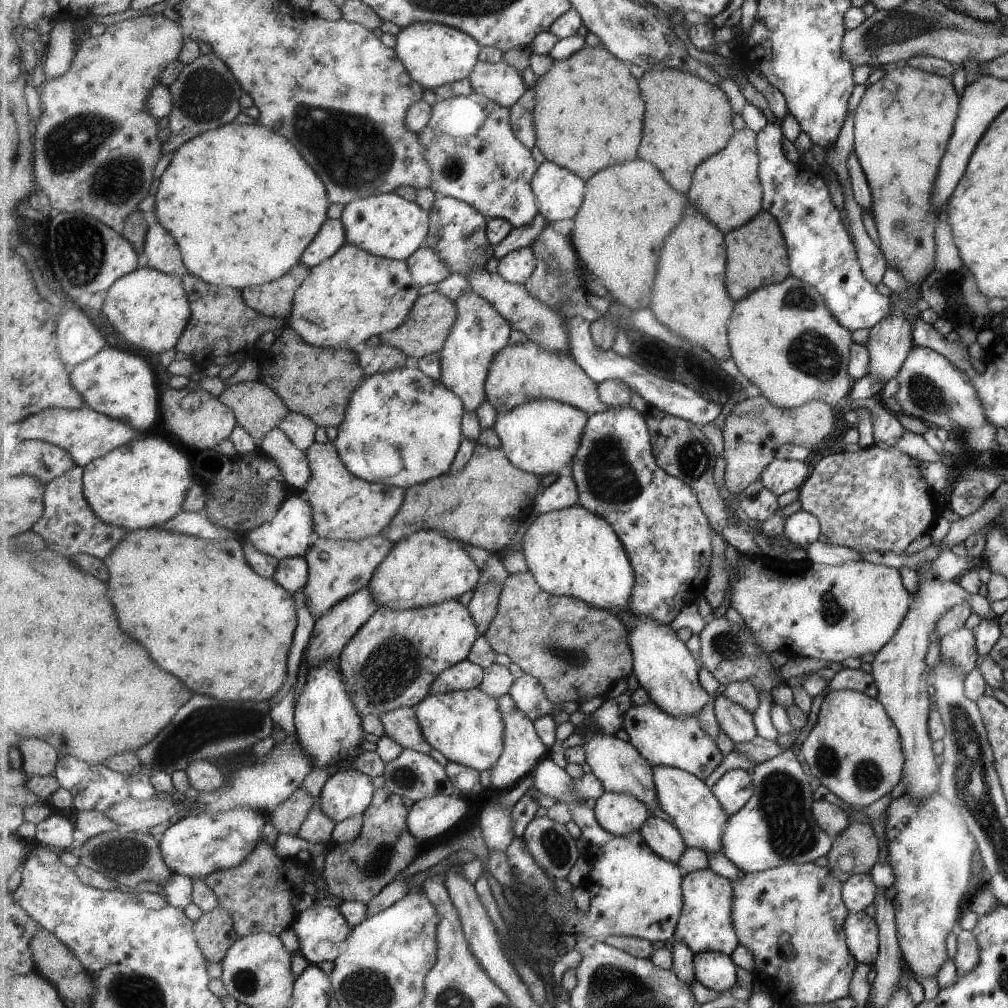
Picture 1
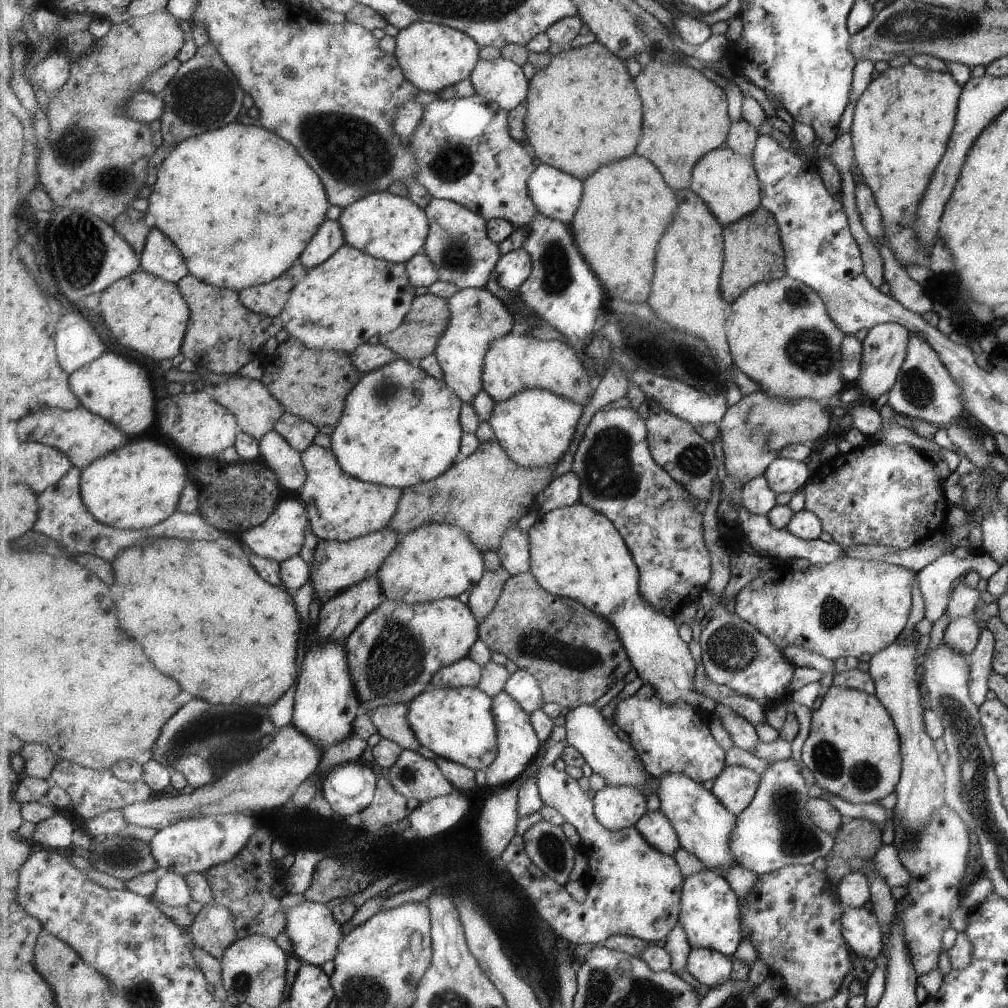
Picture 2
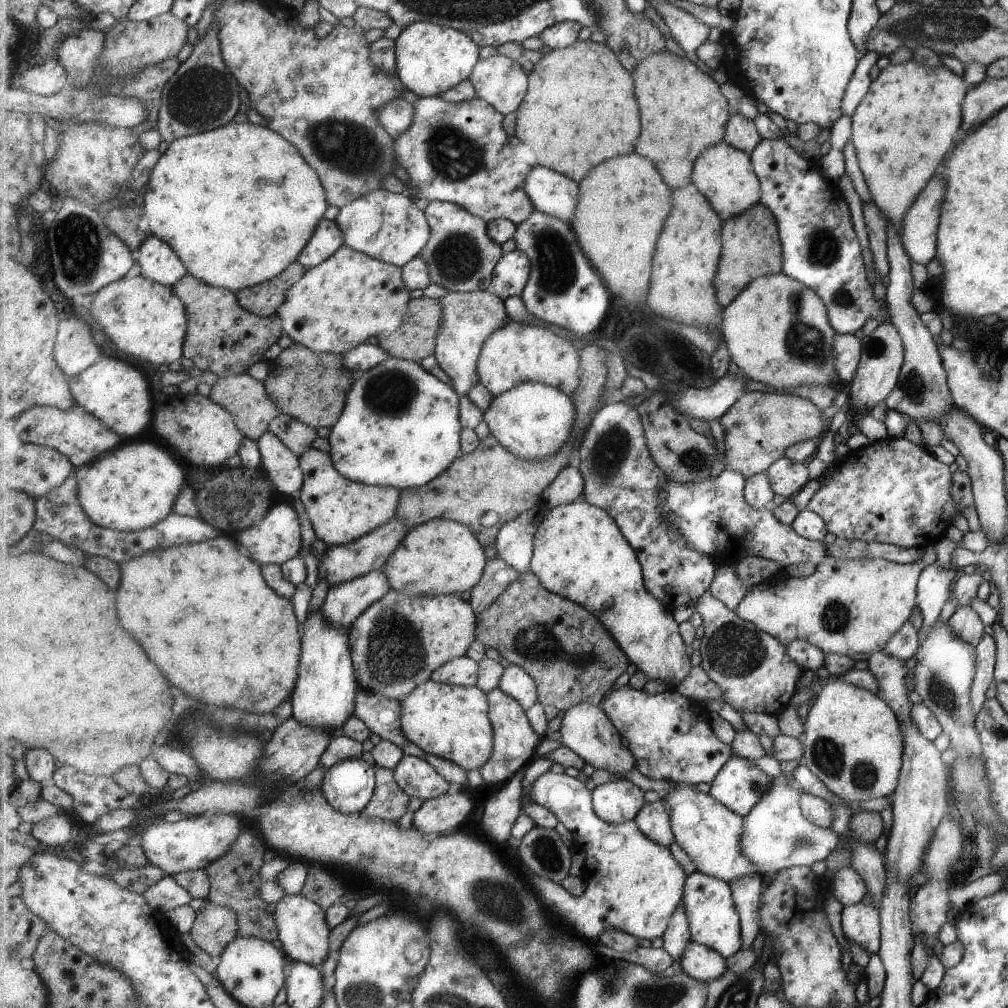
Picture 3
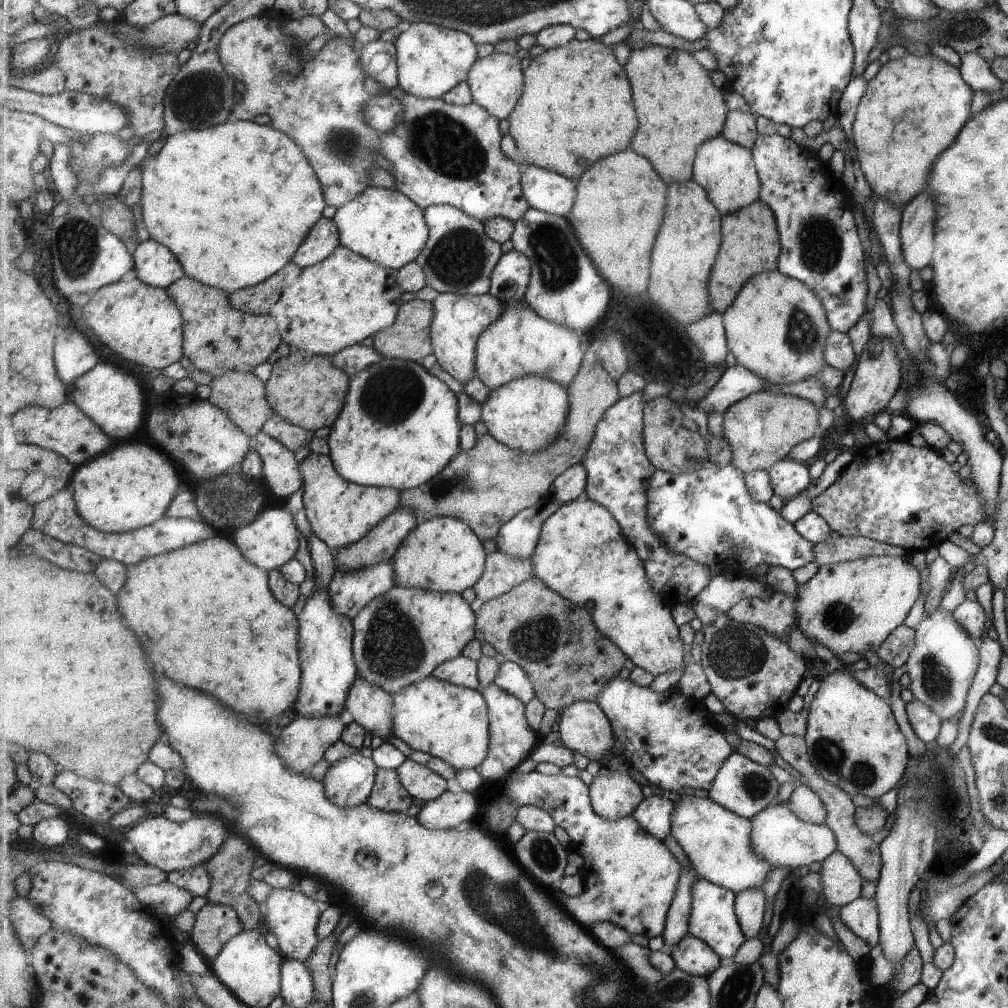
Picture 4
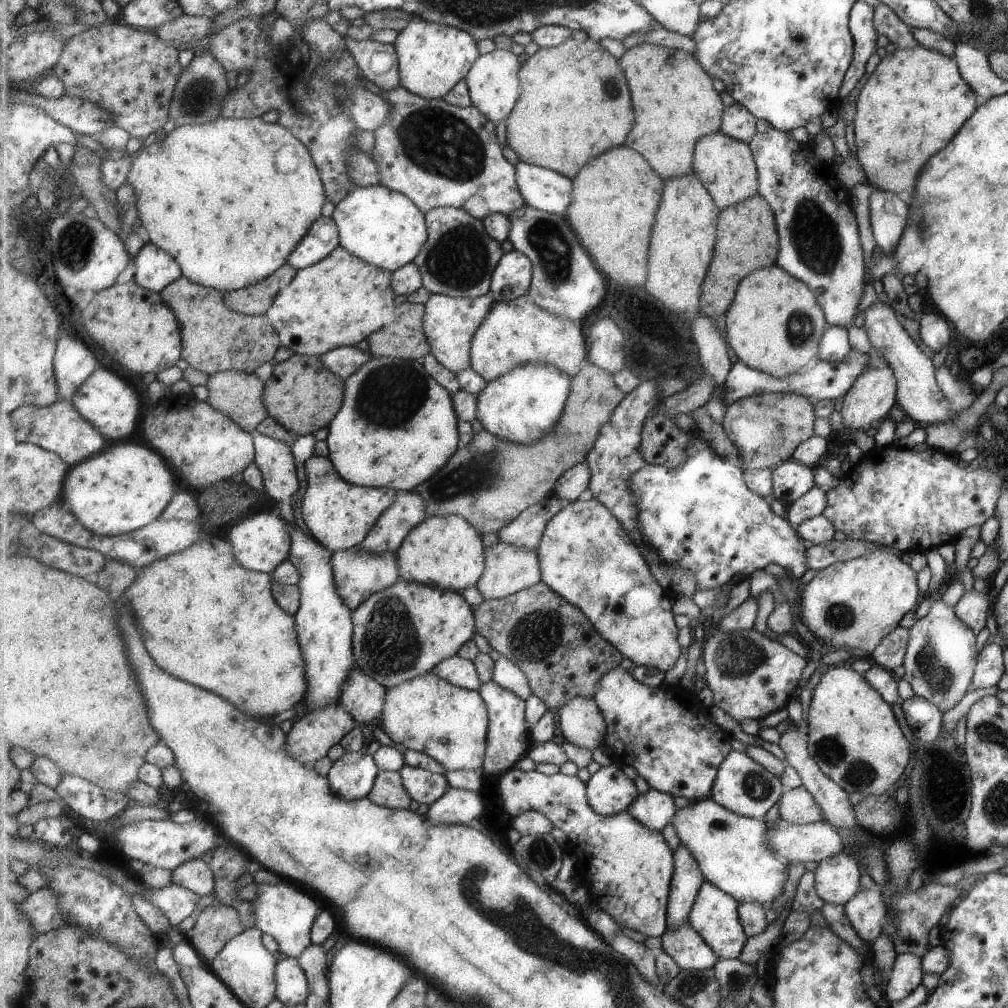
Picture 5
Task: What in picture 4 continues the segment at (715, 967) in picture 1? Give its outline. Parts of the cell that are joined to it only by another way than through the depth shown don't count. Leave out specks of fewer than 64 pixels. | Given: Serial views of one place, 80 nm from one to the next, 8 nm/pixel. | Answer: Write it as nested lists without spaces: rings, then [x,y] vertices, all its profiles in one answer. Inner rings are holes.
[[[691,934],[685,936],[672,955],[677,968],[700,977],[713,975],[723,963],[723,958],[710,944]]]

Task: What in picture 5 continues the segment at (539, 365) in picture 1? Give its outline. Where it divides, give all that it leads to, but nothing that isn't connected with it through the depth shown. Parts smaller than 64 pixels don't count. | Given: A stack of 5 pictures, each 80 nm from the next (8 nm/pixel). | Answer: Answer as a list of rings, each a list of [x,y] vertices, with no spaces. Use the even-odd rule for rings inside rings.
[[[528,294],[516,300],[495,301],[487,319],[475,334],[471,346],[472,368],[483,376],[486,382],[498,380],[499,376],[527,362],[555,364],[567,370],[569,375],[577,376],[589,355],[584,326],[567,316],[541,308]]]

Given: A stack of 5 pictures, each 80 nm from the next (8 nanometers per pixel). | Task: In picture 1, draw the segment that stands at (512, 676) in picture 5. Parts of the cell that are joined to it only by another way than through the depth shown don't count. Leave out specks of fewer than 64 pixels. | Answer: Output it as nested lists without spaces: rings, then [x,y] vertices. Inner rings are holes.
[[[529,673],[519,677],[509,693],[531,720],[536,721],[540,716],[549,715],[554,709],[554,704],[548,699],[543,683]]]

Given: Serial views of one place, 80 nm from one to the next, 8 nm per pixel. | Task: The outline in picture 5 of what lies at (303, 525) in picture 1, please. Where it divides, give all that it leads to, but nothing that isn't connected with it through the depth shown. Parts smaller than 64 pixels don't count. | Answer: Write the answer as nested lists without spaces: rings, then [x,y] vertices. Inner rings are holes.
[[[255,510],[254,515],[235,524],[228,533],[235,558],[245,568],[272,573],[282,562],[290,558],[292,538],[288,526],[276,511]]]

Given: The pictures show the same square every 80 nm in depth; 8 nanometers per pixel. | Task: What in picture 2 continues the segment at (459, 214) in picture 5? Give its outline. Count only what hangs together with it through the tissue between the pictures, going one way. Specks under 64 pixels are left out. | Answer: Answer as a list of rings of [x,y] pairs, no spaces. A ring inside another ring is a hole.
[[[433,198],[425,208],[430,218],[430,235],[423,251],[435,263],[441,281],[458,284],[462,289],[484,288],[502,257],[499,245],[488,235],[488,220],[464,204],[449,199]]]

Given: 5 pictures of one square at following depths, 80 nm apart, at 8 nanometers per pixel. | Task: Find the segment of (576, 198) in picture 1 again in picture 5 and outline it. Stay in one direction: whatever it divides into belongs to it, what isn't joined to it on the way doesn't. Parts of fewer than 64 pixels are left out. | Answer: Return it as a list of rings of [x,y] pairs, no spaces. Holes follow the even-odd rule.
[[[522,161],[516,164],[516,168],[519,190],[527,205],[547,213],[566,216],[567,208],[573,202],[573,180],[569,180],[562,173]]]

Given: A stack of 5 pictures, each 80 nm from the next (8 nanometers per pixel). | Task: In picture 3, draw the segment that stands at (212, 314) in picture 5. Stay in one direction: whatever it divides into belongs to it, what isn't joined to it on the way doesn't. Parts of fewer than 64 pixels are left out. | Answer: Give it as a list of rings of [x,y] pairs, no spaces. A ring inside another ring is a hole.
[[[191,273],[172,287],[186,304],[188,312],[184,356],[201,371],[211,371],[219,378],[247,373],[247,369],[263,359],[263,354],[283,336],[282,320],[278,314],[262,317],[244,309],[232,290],[210,285]]]

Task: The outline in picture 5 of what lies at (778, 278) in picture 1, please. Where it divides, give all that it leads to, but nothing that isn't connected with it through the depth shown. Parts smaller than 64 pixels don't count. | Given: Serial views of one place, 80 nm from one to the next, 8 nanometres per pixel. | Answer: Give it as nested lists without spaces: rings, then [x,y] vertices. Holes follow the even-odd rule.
[[[760,193],[723,208],[723,214],[717,222],[717,244],[715,244],[714,260],[703,280],[702,299],[699,304],[699,317],[719,319],[726,315],[734,304],[739,284],[751,272],[778,263],[781,251],[780,236],[776,216],[771,204]]]

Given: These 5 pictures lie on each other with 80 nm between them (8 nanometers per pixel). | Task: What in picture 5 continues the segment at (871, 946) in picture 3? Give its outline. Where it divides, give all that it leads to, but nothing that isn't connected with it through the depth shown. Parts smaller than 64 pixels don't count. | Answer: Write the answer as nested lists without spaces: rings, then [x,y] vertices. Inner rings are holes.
[[[877,887],[855,892],[855,896],[851,896],[842,906],[845,918],[866,944],[872,944],[882,935],[887,908],[883,894]]]

